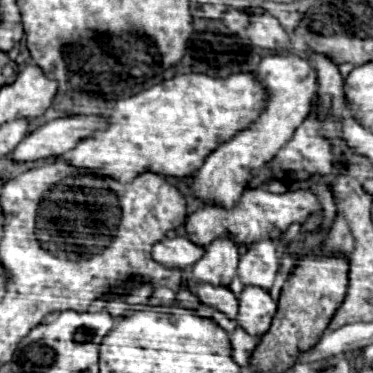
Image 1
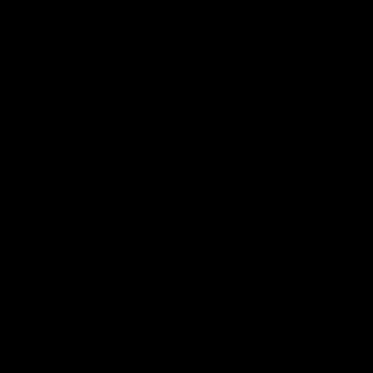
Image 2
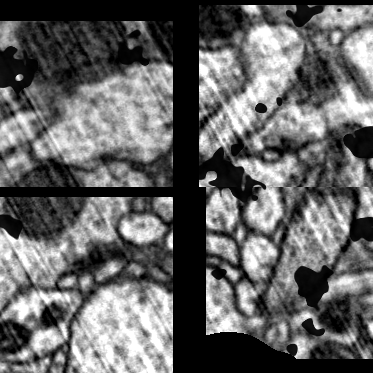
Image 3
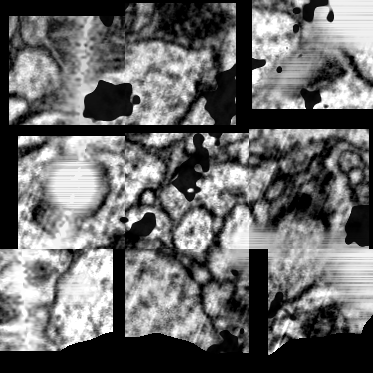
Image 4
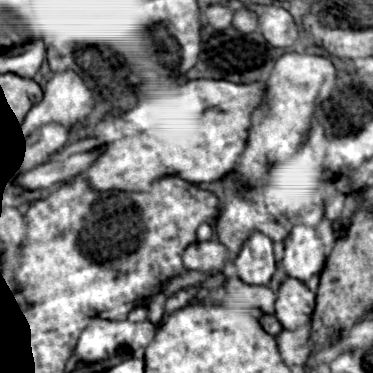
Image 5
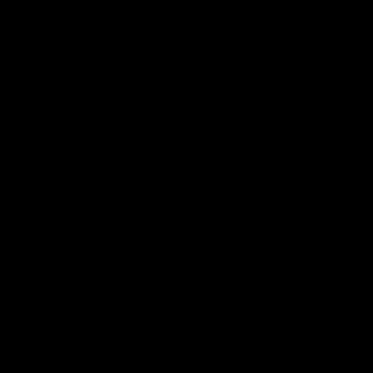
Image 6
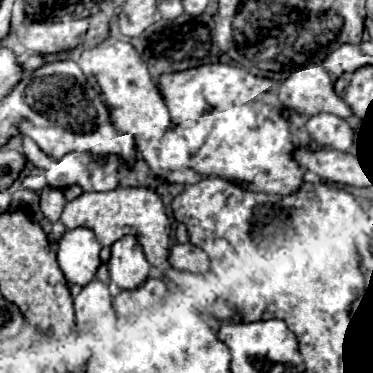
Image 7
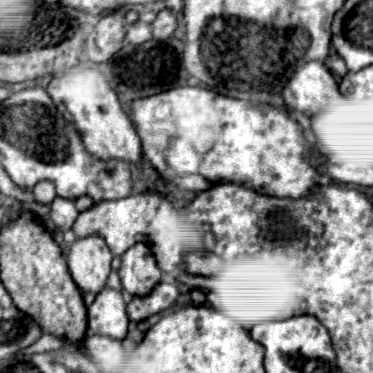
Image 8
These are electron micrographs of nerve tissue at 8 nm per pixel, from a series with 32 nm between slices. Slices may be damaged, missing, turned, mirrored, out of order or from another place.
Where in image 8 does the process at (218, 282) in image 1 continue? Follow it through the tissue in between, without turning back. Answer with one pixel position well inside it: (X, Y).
(138, 271)

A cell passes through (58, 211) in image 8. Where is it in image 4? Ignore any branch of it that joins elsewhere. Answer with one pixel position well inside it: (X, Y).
(276, 189)

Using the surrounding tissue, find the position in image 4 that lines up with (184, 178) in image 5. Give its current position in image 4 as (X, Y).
(134, 140)

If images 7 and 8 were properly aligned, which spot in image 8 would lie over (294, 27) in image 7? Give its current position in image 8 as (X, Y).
(261, 48)

